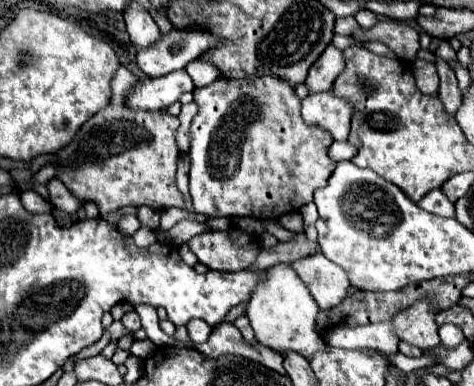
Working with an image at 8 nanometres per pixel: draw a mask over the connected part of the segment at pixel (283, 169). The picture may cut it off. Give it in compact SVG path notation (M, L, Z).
M253 76L253 78L243 78L243 80L221 80L219 78L205 88L195 88L193 96L195 96L193 98L195 104L199 106L199 112L197 112L197 116L193 118L193 124L191 124L193 138L191 138L191 148L189 148L189 158L191 158L189 194L191 194L191 202L193 202L193 212L205 214L205 216L227 216L227 218L253 214L253 218L259 218L259 220L275 220L285 212L297 212L301 206L313 202L313 192L327 184L329 176L335 170L335 162L327 156L327 150L329 150L333 140L325 130L315 128L315 126L307 126L303 122L301 100L295 96L295 90L287 82L283 82L275 76Z

